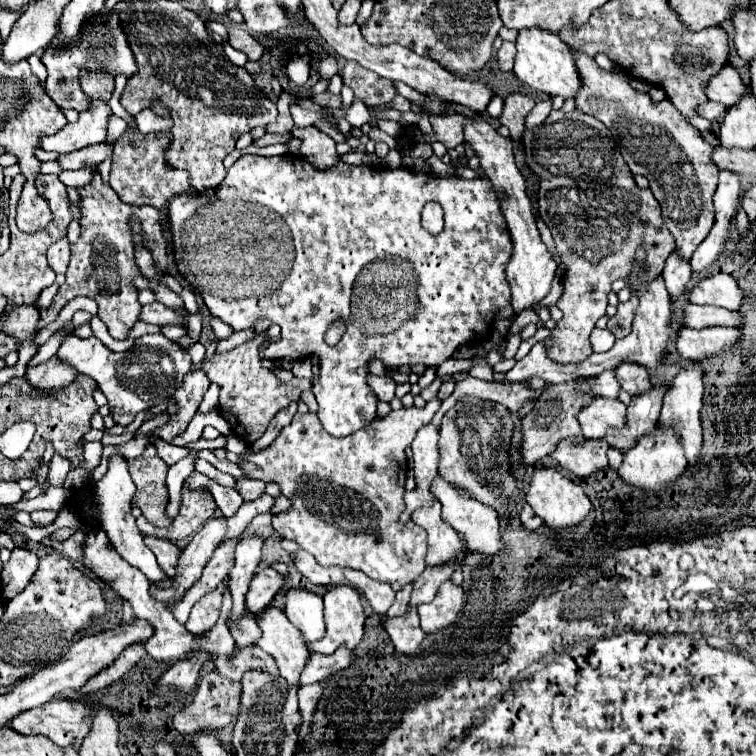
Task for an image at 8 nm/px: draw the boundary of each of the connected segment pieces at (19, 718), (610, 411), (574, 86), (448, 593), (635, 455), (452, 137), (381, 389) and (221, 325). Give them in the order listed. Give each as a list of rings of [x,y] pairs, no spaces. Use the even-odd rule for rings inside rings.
[[[50,700],[44,706],[38,708],[30,708],[24,710],[20,714],[16,714],[12,720],[6,722],[6,726],[10,726],[12,730],[16,730],[18,734],[40,734],[50,738],[54,744],[66,748],[70,744],[74,744],[76,748],[80,748],[86,732],[90,732],[90,720],[94,718],[94,710],[90,712],[90,716],[86,716],[84,704],[74,704],[72,700]]]
[[[596,396],[590,404],[586,404],[586,406],[576,414],[576,420],[578,420],[578,424],[580,424],[580,428],[582,428],[582,434],[584,434],[586,438],[602,438],[608,428],[622,428],[624,416],[626,416],[626,406],[624,406],[618,398],[610,400],[610,398]]]
[[[544,28],[520,30],[516,38],[516,50],[518,52],[516,52],[516,62],[514,62],[514,74],[524,84],[548,96],[564,96],[564,98],[576,96],[580,88],[580,76],[576,72],[576,64],[572,60],[568,46],[560,40],[558,34],[548,32]]]
[[[446,580],[432,602],[418,606],[420,626],[424,632],[436,632],[444,626],[450,626],[464,604],[464,590],[462,586],[452,584],[452,580]]]
[[[656,426],[650,434],[640,436],[636,444],[622,454],[622,466],[618,468],[620,478],[626,484],[634,484],[640,488],[664,488],[668,486],[674,478],[678,478],[688,466],[688,460],[682,452],[682,444],[676,436],[676,432],[670,426]]]
[[[432,116],[430,124],[432,124],[434,134],[432,136],[424,134],[426,144],[432,146],[434,142],[440,142],[446,146],[446,150],[452,150],[464,142],[462,140],[462,116],[446,116],[446,118]]]
[[[368,373],[367,382],[380,400],[390,403],[395,397],[396,383],[392,378]]]
[[[212,317],[210,321],[211,327],[219,339],[228,338],[231,336],[233,330],[226,323],[222,322],[219,318]]]

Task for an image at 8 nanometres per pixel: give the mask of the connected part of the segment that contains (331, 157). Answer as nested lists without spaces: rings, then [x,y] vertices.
[[[294,126],[290,130],[290,136],[302,140],[300,154],[312,166],[316,166],[318,170],[328,170],[328,168],[332,168],[340,162],[340,156],[336,152],[336,142],[330,136],[318,132],[316,128],[312,128],[312,126],[308,126],[308,128]]]

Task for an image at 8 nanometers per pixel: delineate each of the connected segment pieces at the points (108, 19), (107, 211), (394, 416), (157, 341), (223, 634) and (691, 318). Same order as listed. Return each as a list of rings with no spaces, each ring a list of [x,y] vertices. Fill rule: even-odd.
[[[108,12],[108,14],[98,14],[86,28],[82,28],[82,40],[78,44],[72,44],[70,48],[62,48],[62,52],[50,52],[42,56],[44,66],[48,68],[48,78],[46,78],[46,92],[48,96],[60,106],[60,108],[74,108],[78,112],[86,110],[90,106],[90,100],[82,96],[82,88],[78,88],[78,68],[102,68],[114,76],[126,74],[132,76],[138,68],[134,64],[134,56],[130,52],[130,46],[126,44],[126,34],[122,32],[122,26],[118,24],[118,14]]]
[[[94,172],[92,180],[78,188],[80,194],[80,210],[82,210],[82,234],[78,242],[70,244],[72,256],[68,262],[66,270],[66,282],[60,286],[58,294],[54,296],[50,308],[40,310],[40,330],[46,328],[50,322],[54,322],[60,314],[60,310],[76,296],[86,296],[92,298],[98,304],[100,310],[100,320],[108,326],[108,332],[116,340],[124,340],[128,330],[138,322],[138,312],[140,312],[140,302],[138,302],[138,290],[132,286],[132,278],[138,276],[138,268],[134,268],[134,246],[132,246],[132,232],[128,218],[134,214],[142,222],[142,230],[146,234],[146,242],[150,244],[154,262],[158,264],[158,270],[166,272],[170,254],[166,250],[166,238],[162,232],[162,222],[160,222],[160,212],[152,206],[144,208],[134,208],[130,204],[124,204],[118,194],[102,182],[100,174]]]
[[[434,398],[434,400],[430,400],[424,408],[412,406],[412,408],[390,410],[384,418],[376,418],[376,420],[370,422],[366,428],[362,428],[362,430],[358,430],[358,432],[354,432],[354,434],[339,438],[330,436],[330,434],[322,428],[322,424],[320,424],[320,420],[318,420],[316,414],[312,414],[312,412],[296,414],[296,416],[292,418],[292,424],[286,426],[286,428],[282,428],[282,432],[278,434],[278,438],[276,438],[268,448],[264,448],[264,450],[252,450],[252,448],[248,446],[246,452],[240,454],[238,468],[240,468],[240,470],[244,472],[244,476],[250,478],[250,480],[262,480],[262,482],[266,482],[266,484],[268,484],[268,482],[276,482],[276,484],[280,486],[280,492],[290,500],[292,506],[290,506],[286,512],[274,514],[274,518],[272,518],[272,528],[274,528],[282,538],[294,540],[302,550],[310,552],[320,566],[348,566],[348,568],[354,568],[354,570],[364,572],[364,574],[370,576],[372,580],[388,582],[394,590],[400,590],[402,586],[406,586],[408,582],[412,582],[414,578],[418,578],[418,576],[424,572],[424,568],[426,568],[426,564],[424,564],[424,556],[426,556],[426,530],[424,530],[424,528],[418,528],[412,520],[406,522],[406,524],[398,524],[398,516],[400,516],[402,510],[404,510],[404,500],[402,500],[402,496],[404,496],[404,482],[406,482],[406,470],[408,470],[408,462],[406,462],[404,450],[406,450],[406,446],[412,444],[414,432],[416,432],[422,424],[428,424],[428,422],[432,420],[432,416],[438,412],[440,404],[442,404],[442,402],[440,402],[438,398]]]
[[[160,332],[140,336],[136,340],[136,346],[138,348],[132,348],[130,354],[112,352],[96,336],[82,340],[70,334],[64,338],[56,354],[60,360],[66,360],[68,364],[72,364],[78,370],[78,374],[84,374],[96,380],[98,388],[108,398],[112,418],[118,426],[128,426],[130,422],[134,422],[138,412],[170,400],[176,388],[182,386],[182,378],[190,372],[190,366],[192,366],[190,354],[180,350],[172,340],[168,340]],[[128,356],[130,356],[130,364],[128,364]]]
[[[98,526],[90,528],[90,532],[86,534],[86,538],[82,542],[82,548],[84,548],[82,564],[98,580],[108,584],[122,600],[130,602],[130,606],[132,606],[132,610],[134,610],[134,614],[138,618],[148,620],[156,628],[154,636],[150,636],[148,642],[146,642],[146,650],[148,650],[148,654],[152,658],[156,658],[160,662],[176,662],[176,660],[180,660],[182,656],[186,656],[188,652],[194,652],[194,650],[206,650],[210,654],[230,654],[234,650],[234,638],[230,636],[230,630],[226,626],[226,610],[222,612],[218,624],[208,632],[208,636],[206,638],[198,638],[196,634],[190,634],[182,624],[178,624],[174,620],[174,616],[170,614],[170,610],[166,610],[166,606],[162,602],[158,602],[156,598],[152,598],[148,594],[150,580],[146,580],[146,576],[142,576],[142,572],[138,572],[138,568],[130,566],[126,560],[122,560],[122,556],[118,556],[118,552],[114,552],[114,548],[110,548],[108,536]]]
[[[682,306],[682,322],[690,328],[706,328],[706,326],[742,326],[742,316],[738,312],[730,312],[718,306]]]

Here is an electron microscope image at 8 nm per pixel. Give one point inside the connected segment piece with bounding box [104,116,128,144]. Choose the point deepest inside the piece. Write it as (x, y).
(115, 125)

